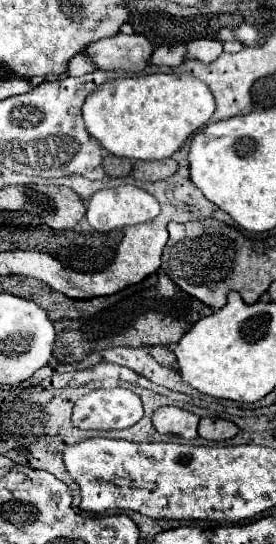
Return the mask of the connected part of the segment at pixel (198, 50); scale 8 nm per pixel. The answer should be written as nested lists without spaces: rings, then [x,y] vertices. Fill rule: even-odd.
[[[193,39],[187,43],[187,57],[201,63],[213,63],[223,53],[223,45],[213,39]]]

